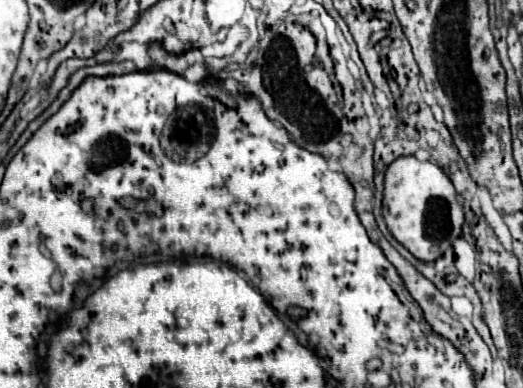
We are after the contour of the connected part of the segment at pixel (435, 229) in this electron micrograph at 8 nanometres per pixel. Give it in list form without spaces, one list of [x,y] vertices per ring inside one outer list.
[[[398,157],[390,163],[384,177],[384,221],[398,243],[402,243],[416,259],[434,263],[460,237],[464,211],[456,199],[456,191],[448,175],[434,161],[418,161],[416,157]]]

